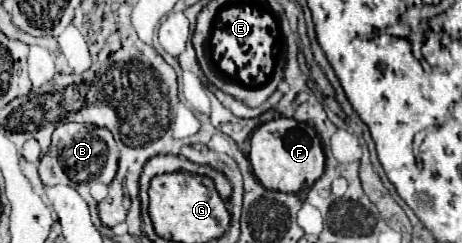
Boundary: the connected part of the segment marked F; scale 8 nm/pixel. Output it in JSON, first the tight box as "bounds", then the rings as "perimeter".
{"bounds":[248,117,324,193],"perimeter":[[[276,117],[260,125],[252,135],[252,147],[248,159],[252,163],[254,175],[266,189],[282,193],[298,193],[304,187],[312,187],[314,181],[324,173],[324,151],[316,129],[308,123],[298,123],[296,119]]]}

